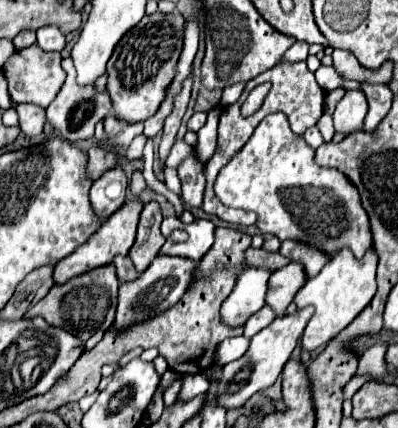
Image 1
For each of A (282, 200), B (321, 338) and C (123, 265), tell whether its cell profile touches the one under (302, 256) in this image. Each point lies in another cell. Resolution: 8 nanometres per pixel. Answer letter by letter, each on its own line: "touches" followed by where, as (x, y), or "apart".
A: touches (308, 244)
B: touches (320, 269)
C: apart

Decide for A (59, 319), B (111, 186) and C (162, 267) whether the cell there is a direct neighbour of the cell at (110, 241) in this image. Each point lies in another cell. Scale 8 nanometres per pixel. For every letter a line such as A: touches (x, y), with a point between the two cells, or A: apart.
A: touches (83, 273)
B: touches (117, 209)
C: apart

